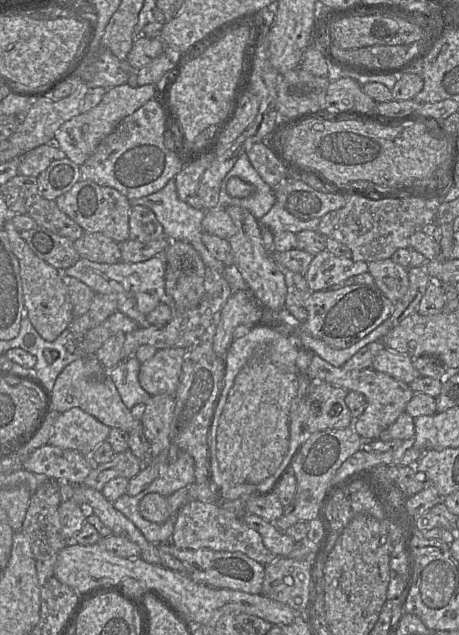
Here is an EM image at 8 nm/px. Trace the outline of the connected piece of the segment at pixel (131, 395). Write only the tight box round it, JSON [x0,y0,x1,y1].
[109,356,151,409]

